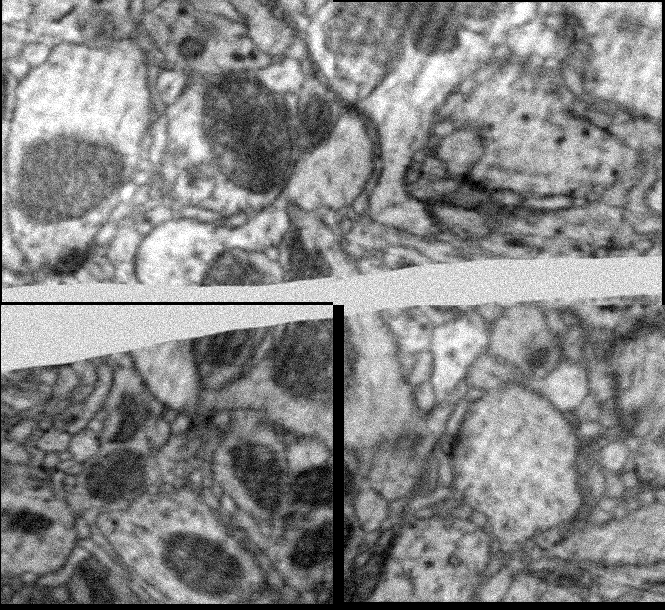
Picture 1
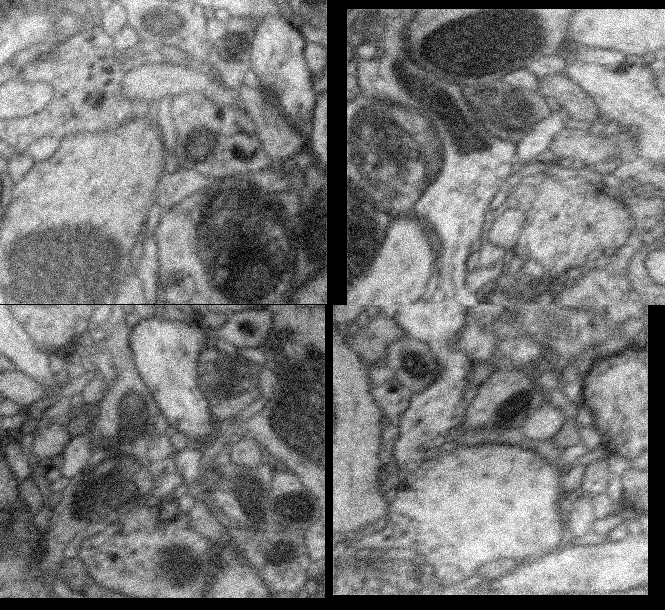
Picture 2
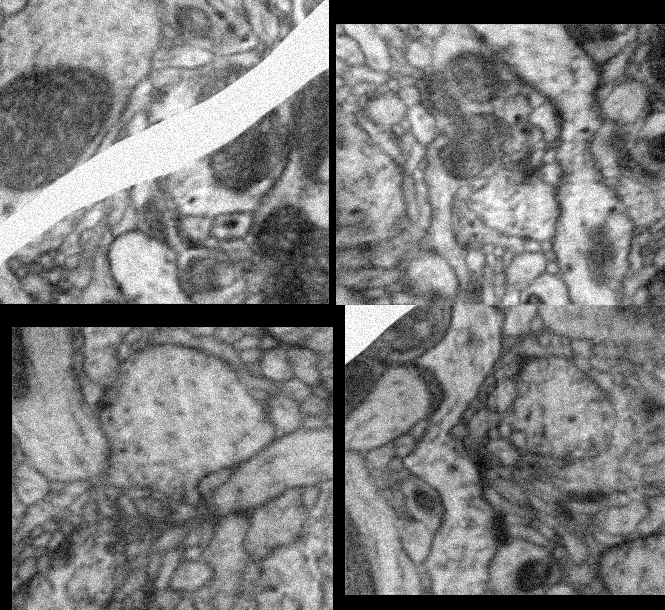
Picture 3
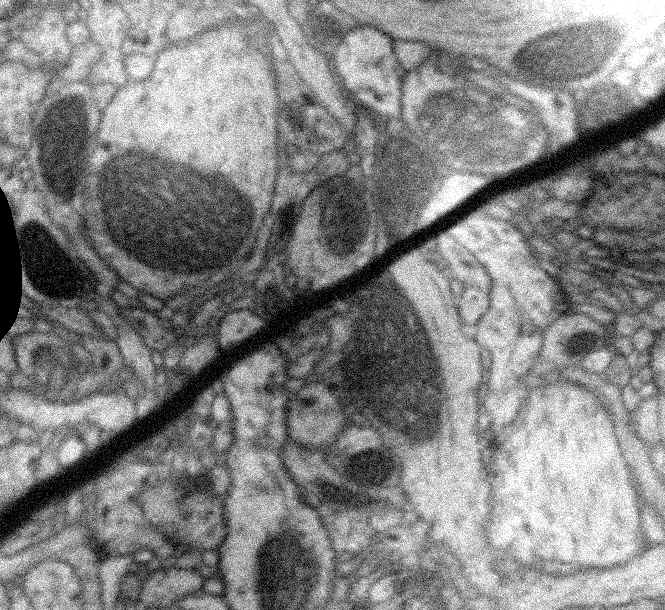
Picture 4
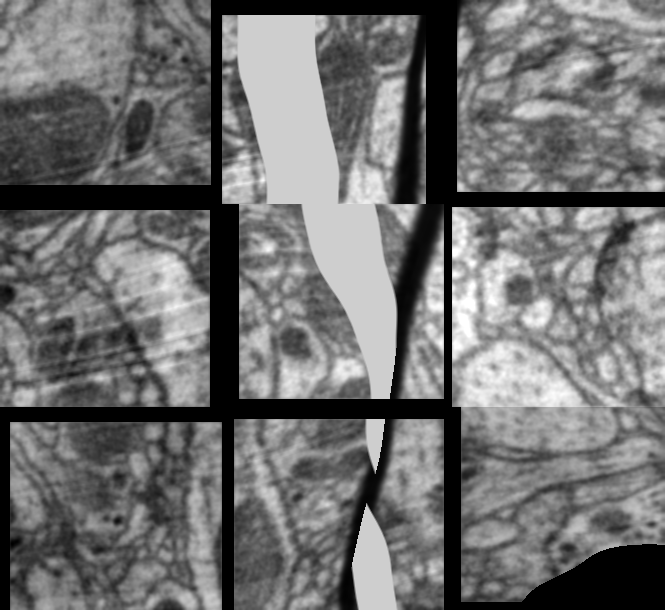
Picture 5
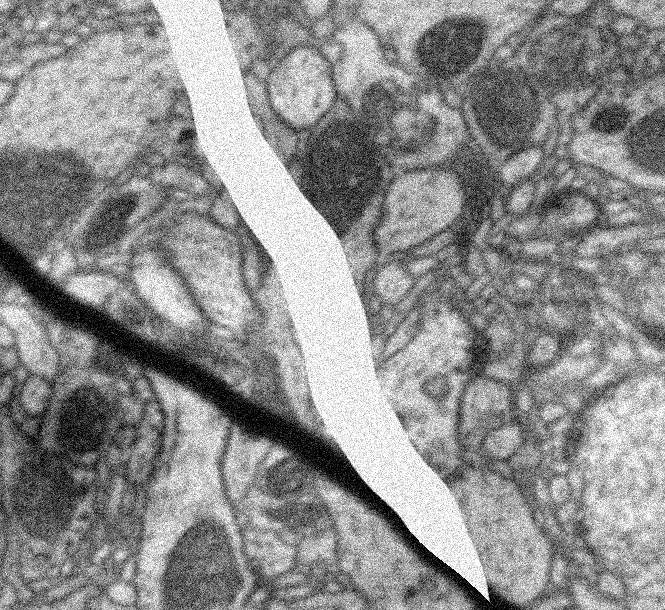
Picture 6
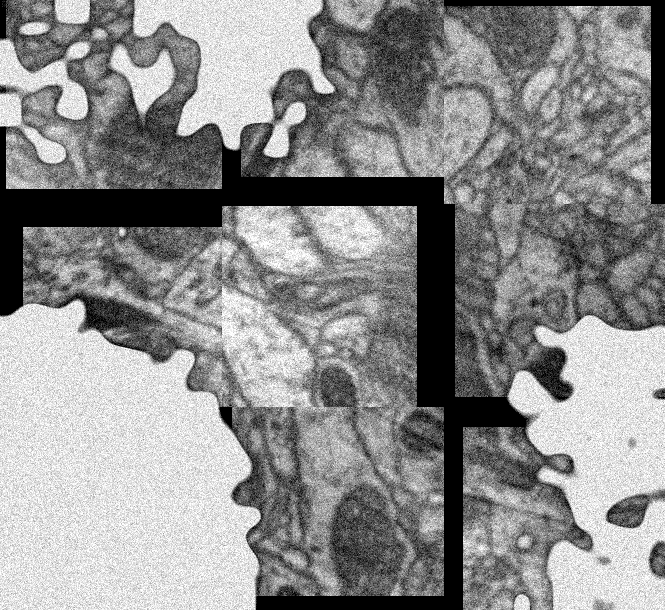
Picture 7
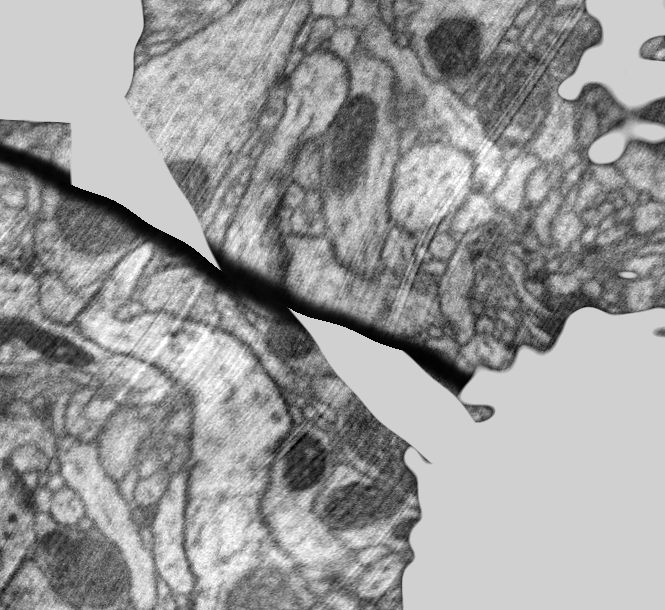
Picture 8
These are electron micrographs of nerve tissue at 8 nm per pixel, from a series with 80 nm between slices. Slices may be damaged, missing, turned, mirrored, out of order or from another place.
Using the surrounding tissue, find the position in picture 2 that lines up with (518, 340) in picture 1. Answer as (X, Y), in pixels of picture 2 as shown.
(493, 396)

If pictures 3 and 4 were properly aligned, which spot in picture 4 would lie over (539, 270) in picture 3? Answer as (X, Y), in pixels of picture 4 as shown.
(198, 591)

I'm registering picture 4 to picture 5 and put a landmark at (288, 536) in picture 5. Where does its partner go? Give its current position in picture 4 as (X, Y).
(334, 551)

